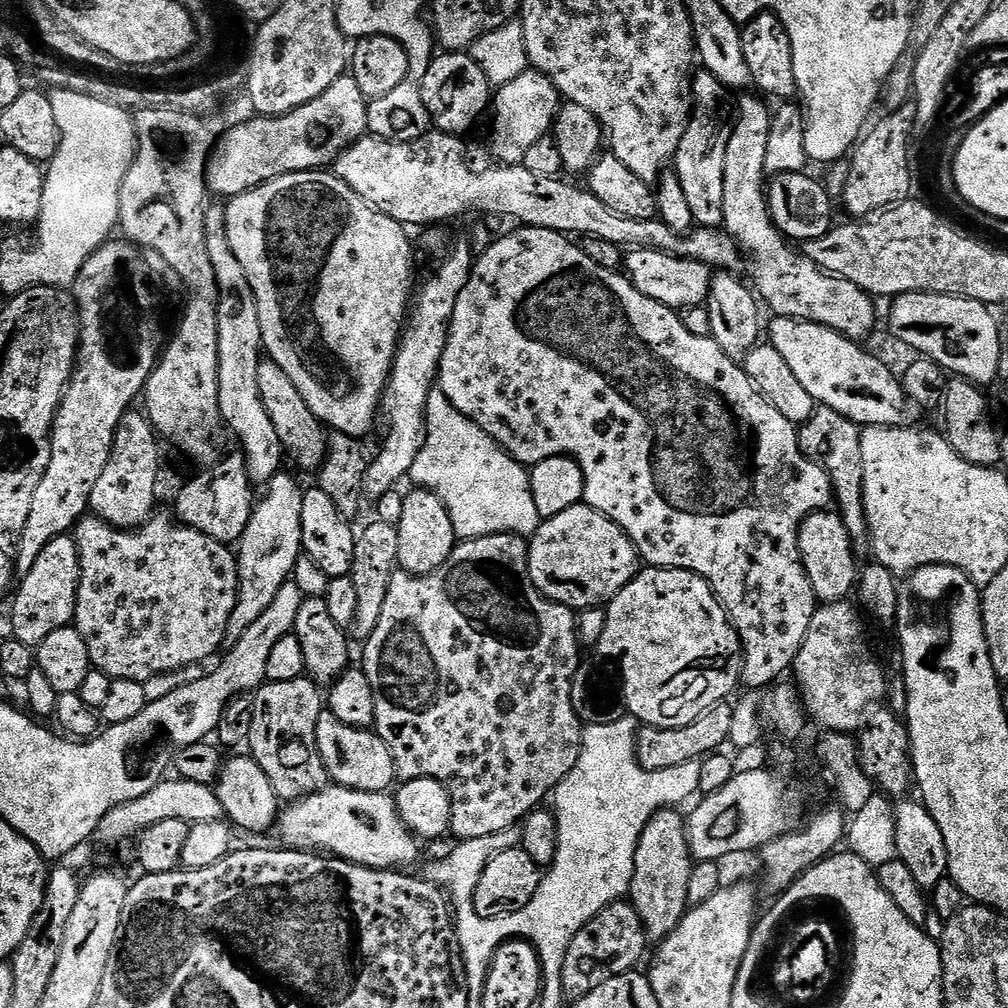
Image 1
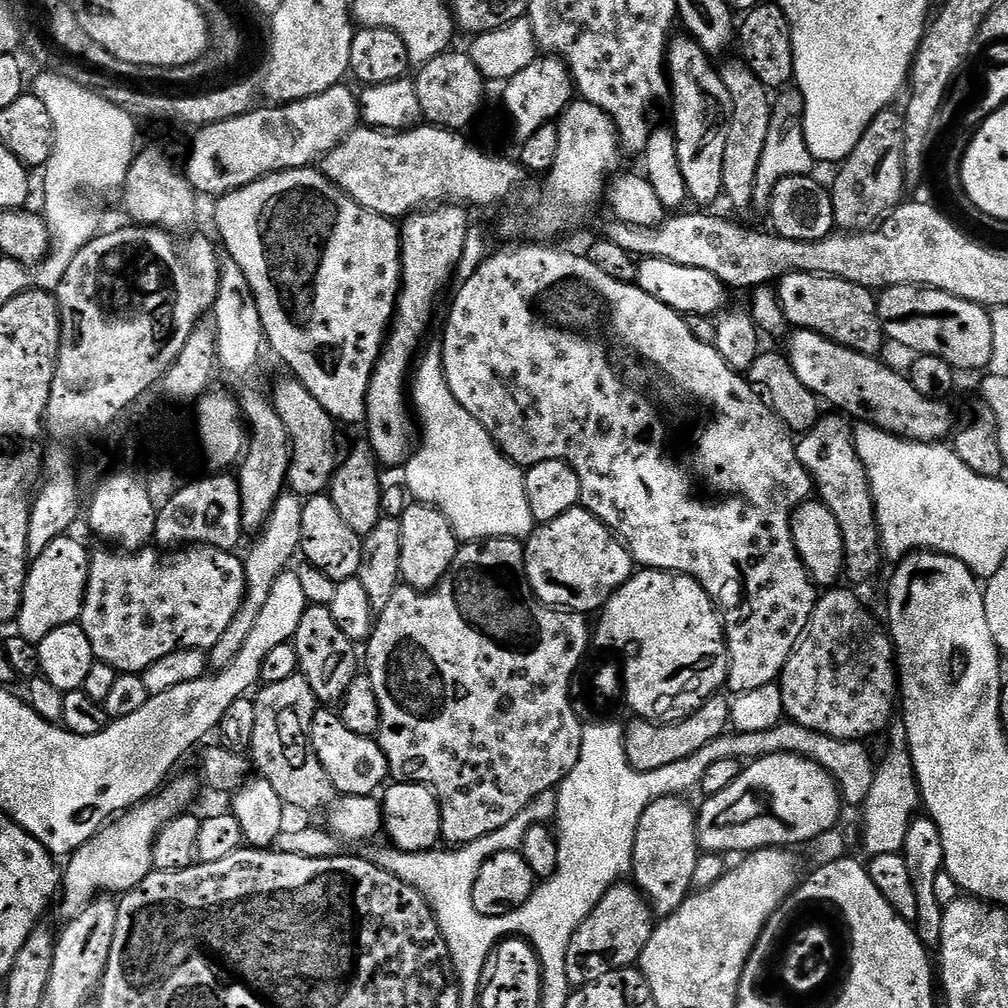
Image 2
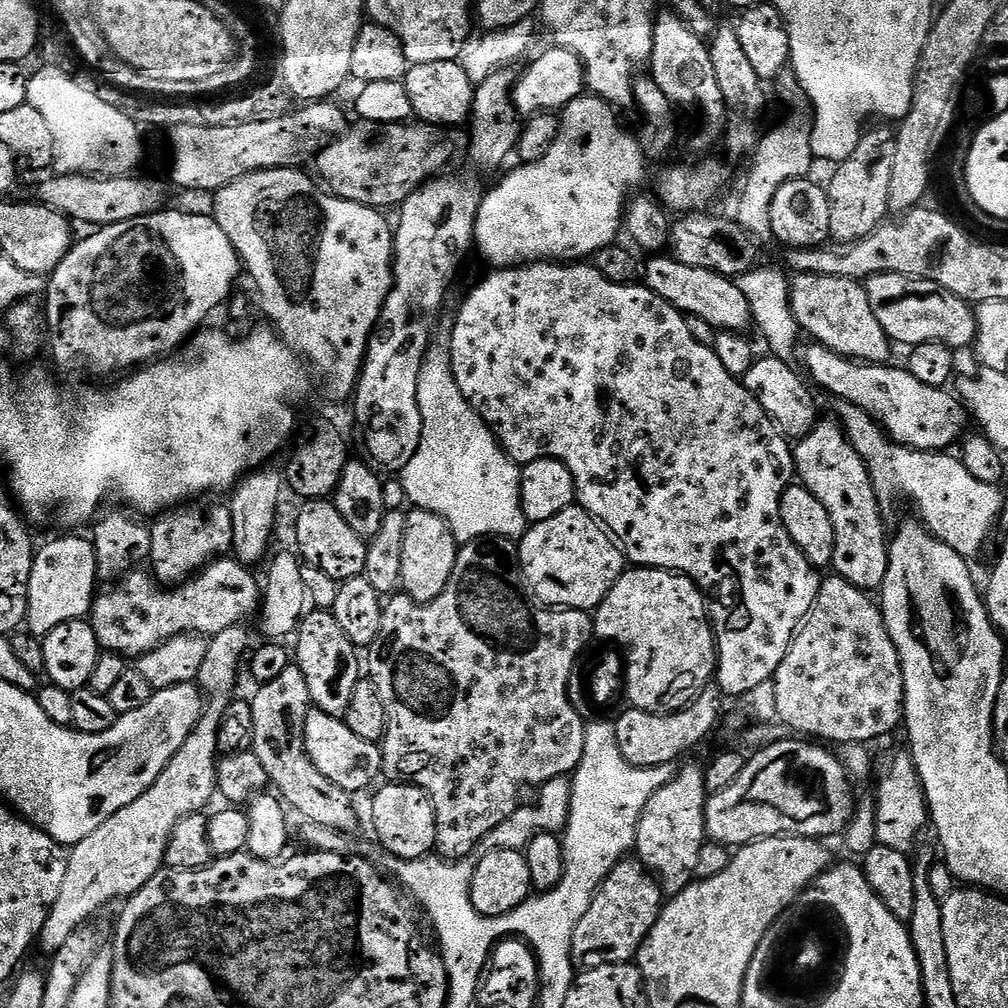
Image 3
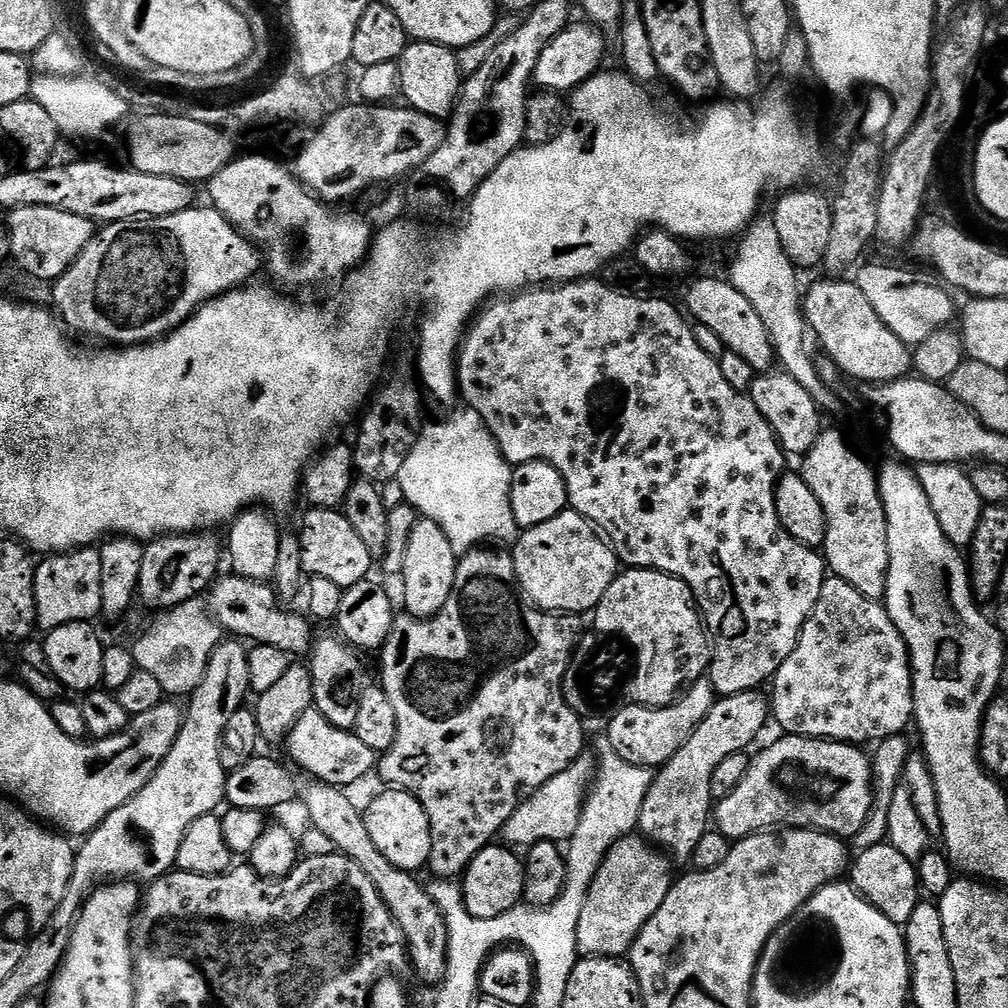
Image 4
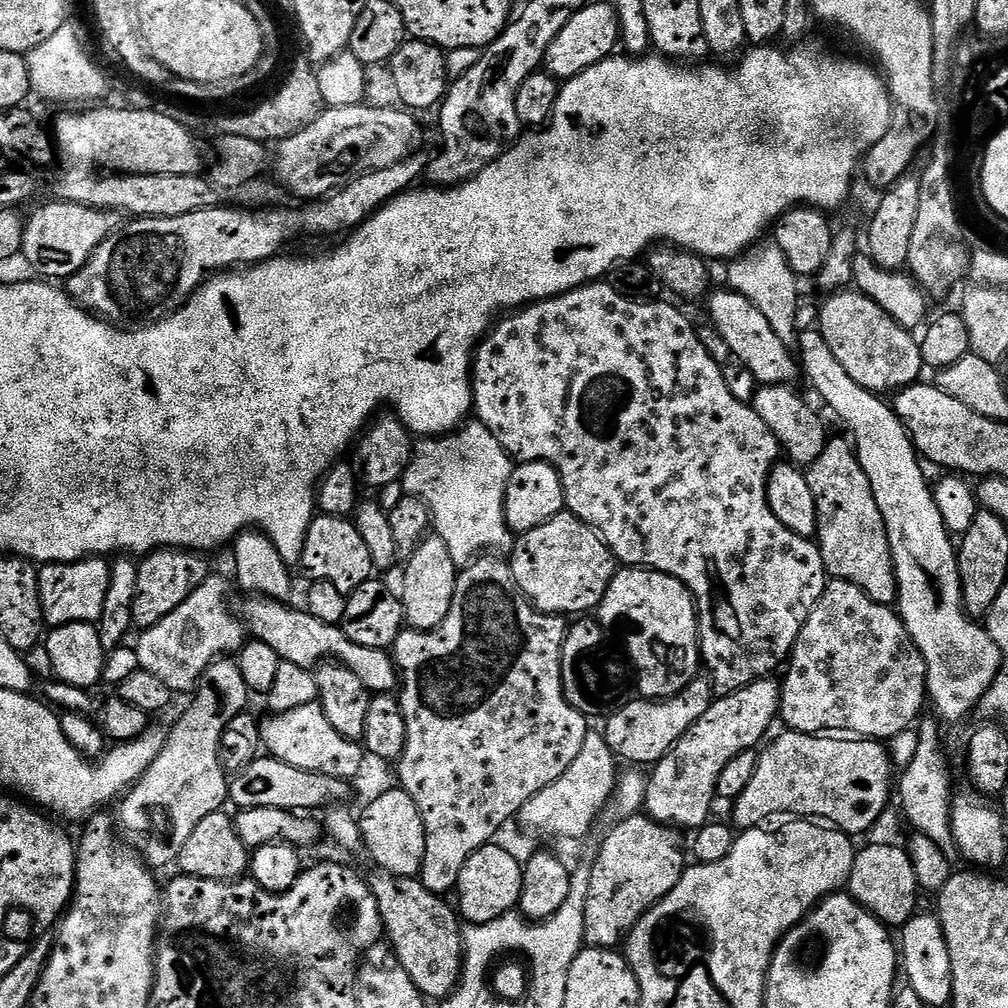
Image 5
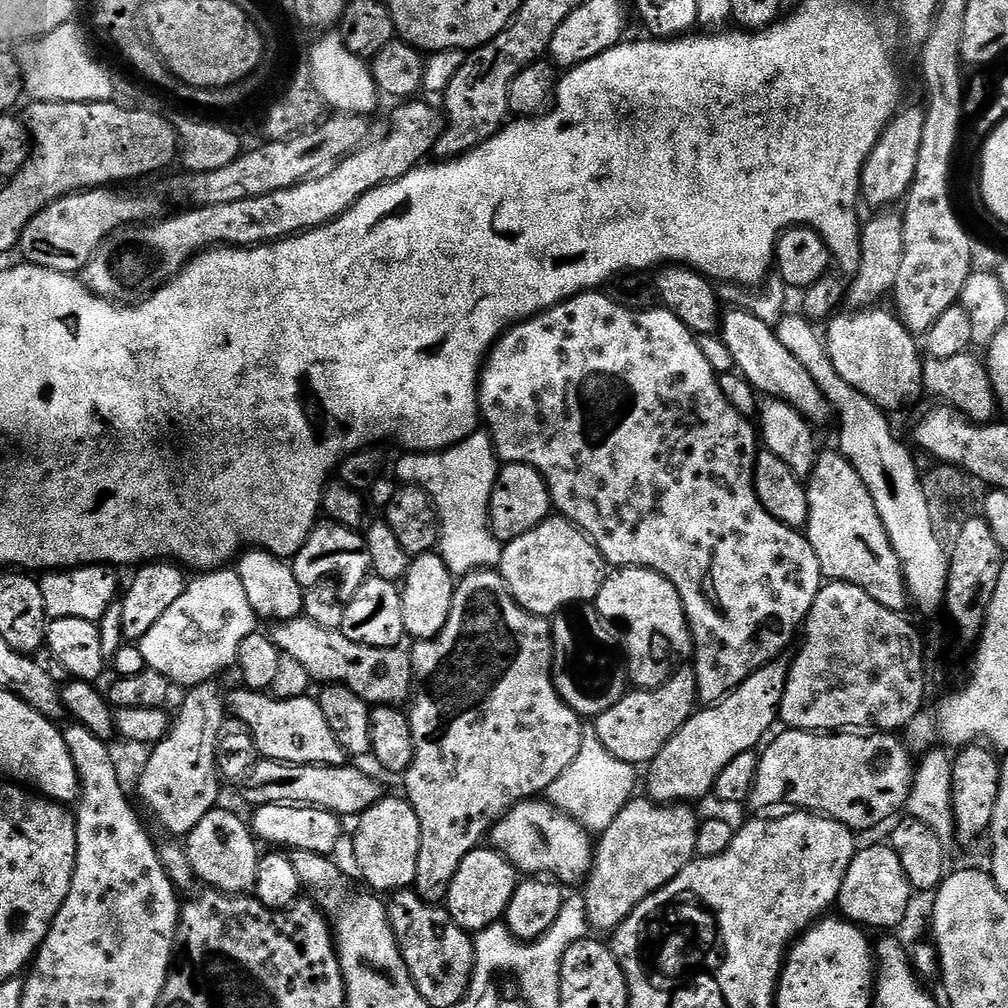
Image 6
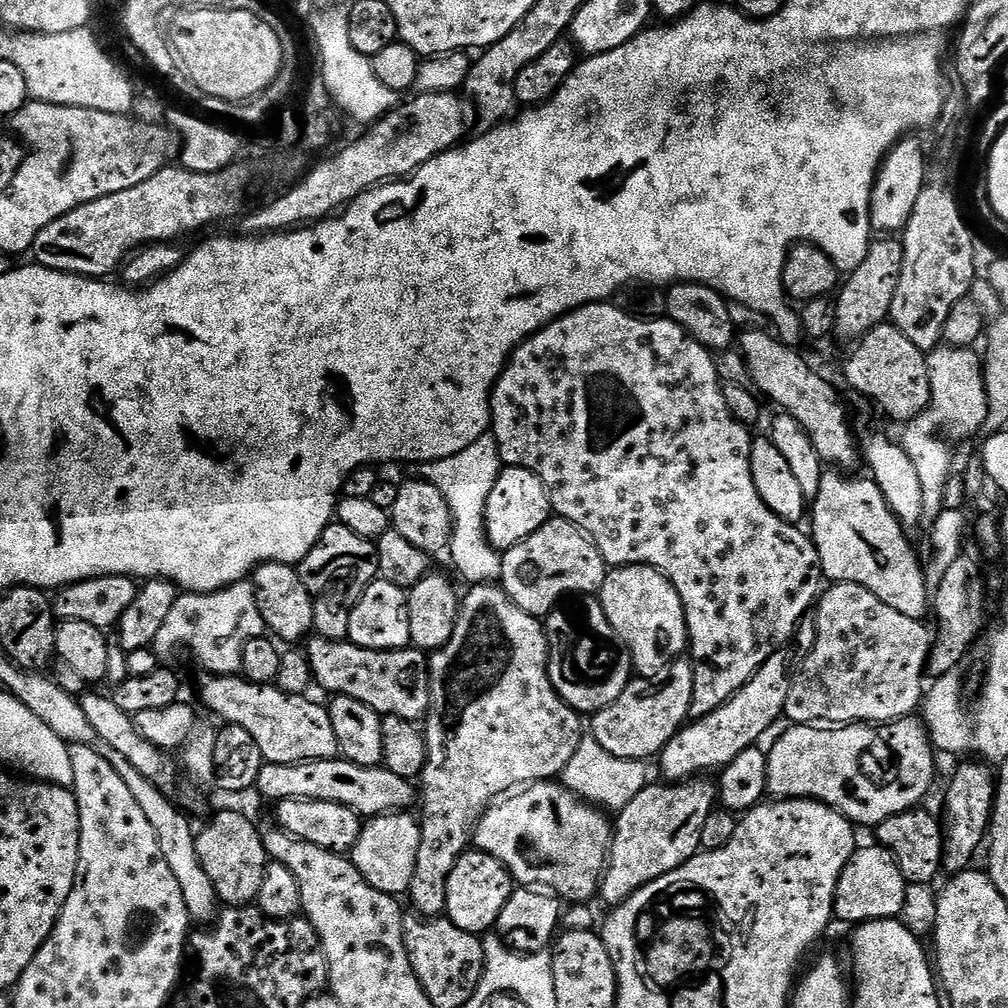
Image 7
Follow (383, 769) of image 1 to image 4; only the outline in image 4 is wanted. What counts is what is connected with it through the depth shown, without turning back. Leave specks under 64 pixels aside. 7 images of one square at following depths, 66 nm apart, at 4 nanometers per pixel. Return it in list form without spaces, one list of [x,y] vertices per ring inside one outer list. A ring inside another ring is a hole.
[[[315,706],[304,711],[298,722],[292,727],[286,741],[286,749],[300,768],[305,768],[321,784],[333,784],[335,788],[351,789],[351,784],[364,780],[373,775],[378,764],[378,754],[365,746],[356,736],[355,731],[339,728],[326,718]]]

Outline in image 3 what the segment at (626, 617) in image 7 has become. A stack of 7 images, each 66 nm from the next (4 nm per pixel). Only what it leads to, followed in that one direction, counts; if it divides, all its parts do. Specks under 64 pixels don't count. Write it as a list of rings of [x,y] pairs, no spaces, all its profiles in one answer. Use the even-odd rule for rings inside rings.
[[[629,567],[614,582],[610,594],[594,609],[594,636],[598,641],[613,640],[628,651],[626,700],[631,707],[647,712],[677,712],[687,706],[716,675],[716,634],[706,597],[689,576],[666,568]]]

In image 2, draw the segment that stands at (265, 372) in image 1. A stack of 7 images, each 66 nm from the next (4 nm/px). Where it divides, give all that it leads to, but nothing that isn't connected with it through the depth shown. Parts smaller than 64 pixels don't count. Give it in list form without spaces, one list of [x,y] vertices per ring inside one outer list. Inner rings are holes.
[[[295,378],[280,380],[273,386],[271,402],[274,410],[282,418],[288,431],[288,438],[292,442],[292,457],[288,467],[287,487],[301,498],[319,496],[327,493],[332,486],[332,479],[337,466],[342,459],[340,444],[336,441],[337,421],[324,409],[322,402],[302,386],[302,382]]]

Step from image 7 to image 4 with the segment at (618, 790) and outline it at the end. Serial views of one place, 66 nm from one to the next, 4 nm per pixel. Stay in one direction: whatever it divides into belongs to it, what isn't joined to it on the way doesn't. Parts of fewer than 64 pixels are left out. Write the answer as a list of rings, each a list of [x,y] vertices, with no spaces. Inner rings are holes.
[[[583,752],[570,767],[555,775],[550,782],[535,789],[526,799],[521,801],[514,814],[507,820],[502,833],[503,839],[509,845],[519,848],[529,848],[540,841],[554,841],[559,844],[567,843],[578,828],[584,801],[591,789],[596,773],[596,758],[593,753]]]

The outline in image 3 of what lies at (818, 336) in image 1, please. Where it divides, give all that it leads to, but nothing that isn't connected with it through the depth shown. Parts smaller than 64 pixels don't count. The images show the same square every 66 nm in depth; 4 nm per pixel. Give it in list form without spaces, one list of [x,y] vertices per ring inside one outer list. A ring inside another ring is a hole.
[[[813,343],[811,347],[804,356],[810,380],[812,375],[811,383],[817,389],[842,398],[870,414],[870,418],[877,421],[881,429],[897,444],[919,452],[944,452],[951,449],[948,447],[956,439],[959,441],[965,435],[964,427],[967,426],[968,420],[970,424],[969,413],[948,390],[918,382],[918,378],[914,378],[914,374],[910,374],[904,366],[892,368],[893,366],[865,364],[839,356],[825,344]]]

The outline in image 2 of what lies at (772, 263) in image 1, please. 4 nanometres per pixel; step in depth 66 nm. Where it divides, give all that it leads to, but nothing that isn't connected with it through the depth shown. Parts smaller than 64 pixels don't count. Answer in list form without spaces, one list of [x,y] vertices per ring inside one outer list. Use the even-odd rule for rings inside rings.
[[[736,60],[720,68],[722,82],[726,82],[726,90],[730,90],[732,95],[730,135],[726,138],[726,154],[722,162],[723,195],[726,200],[728,196],[734,207],[751,209],[752,191],[758,174],[758,158],[762,158],[762,146],[766,146],[766,133],[770,130],[772,100],[769,89],[748,69],[747,64]],[[791,272],[778,280],[778,295],[784,311],[785,321],[796,328],[808,328],[811,332],[822,334],[827,340],[838,342],[855,352],[876,356],[879,348],[886,344],[884,330],[877,316],[877,297],[869,289],[854,282],[839,280],[833,276],[811,276],[801,272]]]

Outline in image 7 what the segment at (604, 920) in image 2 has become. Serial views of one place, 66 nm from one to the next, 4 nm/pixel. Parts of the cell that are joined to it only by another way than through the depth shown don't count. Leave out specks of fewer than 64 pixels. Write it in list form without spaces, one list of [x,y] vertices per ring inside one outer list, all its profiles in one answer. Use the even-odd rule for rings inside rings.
[[[696,778],[691,782],[655,782],[649,783],[636,798],[631,799],[629,804],[618,812],[614,820],[614,831],[612,833],[612,847],[608,849],[608,862],[602,873],[600,881],[600,890],[598,893],[599,899],[604,899],[608,906],[615,906],[622,904],[630,899],[638,890],[642,890],[642,886],[646,886],[650,882],[654,882],[658,878],[662,878],[666,874],[670,874],[674,870],[678,870],[684,863],[701,851],[700,839],[702,838],[702,825],[706,823],[706,818],[710,818],[710,814],[717,807],[718,804],[718,788],[715,783],[712,784],[708,778]]]

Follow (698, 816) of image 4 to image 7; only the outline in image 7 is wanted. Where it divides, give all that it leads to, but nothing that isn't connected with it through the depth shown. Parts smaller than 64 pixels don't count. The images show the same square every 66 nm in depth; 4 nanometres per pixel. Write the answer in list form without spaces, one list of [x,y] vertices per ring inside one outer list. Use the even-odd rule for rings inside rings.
[[[815,619],[801,620],[792,639],[783,648],[776,649],[776,653],[752,675],[742,690],[735,692],[722,707],[715,708],[710,714],[685,723],[676,736],[670,738],[658,757],[660,772],[665,776],[661,777],[668,782],[688,782],[701,774],[712,774],[725,768],[738,758],[738,754],[742,754],[742,750],[759,745],[760,739],[771,730],[772,723],[784,716],[790,686],[804,665],[804,659],[810,650],[814,650],[815,641]]]

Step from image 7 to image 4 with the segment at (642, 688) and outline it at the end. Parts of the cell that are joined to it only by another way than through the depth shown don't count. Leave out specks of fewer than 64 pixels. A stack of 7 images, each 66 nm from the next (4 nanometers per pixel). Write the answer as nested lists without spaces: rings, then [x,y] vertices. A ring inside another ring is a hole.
[[[705,678],[694,682],[679,700],[661,708],[625,703],[607,721],[609,724],[606,739],[610,742],[610,746],[614,746],[618,758],[634,766],[659,770],[666,762],[670,762],[670,758],[674,758],[674,754],[678,754],[678,750],[682,750],[686,738],[690,738],[690,734],[694,734],[702,718],[710,714],[717,699],[718,693],[711,679]]]

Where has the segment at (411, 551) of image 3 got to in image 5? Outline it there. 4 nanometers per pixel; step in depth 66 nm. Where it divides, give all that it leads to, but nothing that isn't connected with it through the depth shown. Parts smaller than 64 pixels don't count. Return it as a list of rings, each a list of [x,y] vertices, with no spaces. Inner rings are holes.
[[[435,534],[425,536],[418,550],[407,557],[404,568],[404,619],[409,629],[418,632],[429,632],[442,622],[446,622],[446,614],[450,614],[450,606],[456,593],[456,577],[458,565],[450,558],[450,550],[446,550],[446,542]]]

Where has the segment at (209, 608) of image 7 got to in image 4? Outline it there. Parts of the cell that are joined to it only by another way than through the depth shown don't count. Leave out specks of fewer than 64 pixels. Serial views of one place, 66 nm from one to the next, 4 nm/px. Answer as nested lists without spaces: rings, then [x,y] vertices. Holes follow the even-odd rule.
[[[197,598],[171,609],[149,632],[144,632],[131,645],[139,671],[151,674],[172,698],[191,697],[206,674],[206,666],[220,645],[222,629],[208,611],[205,601]]]

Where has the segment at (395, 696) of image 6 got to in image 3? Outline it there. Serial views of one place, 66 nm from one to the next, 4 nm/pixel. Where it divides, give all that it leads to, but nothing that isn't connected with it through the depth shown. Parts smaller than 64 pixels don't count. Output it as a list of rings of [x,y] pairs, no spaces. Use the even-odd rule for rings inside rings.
[[[217,558],[211,563],[207,565],[203,570],[196,573],[195,576],[192,577],[191,580],[186,584],[182,584],[179,586],[172,587],[164,587],[156,583],[155,579],[147,571],[144,570],[133,570],[128,573],[128,575],[121,578],[121,580],[115,581],[111,585],[112,588],[109,592],[101,591],[99,595],[97,595],[96,599],[92,602],[92,611],[90,613],[90,623],[92,625],[92,629],[94,630],[94,634],[98,638],[98,642],[100,643],[101,649],[105,652],[113,652],[114,654],[118,654],[119,656],[125,658],[139,658],[141,656],[145,656],[147,652],[152,652],[156,647],[160,644],[165,644],[167,640],[170,638],[174,638],[175,636],[186,636],[189,634],[195,634],[197,636],[203,636],[205,638],[211,638],[217,636],[218,634],[222,634],[222,630],[226,630],[227,628],[234,628],[245,623],[244,619],[247,616],[257,615],[258,605],[262,600],[262,588],[261,585],[256,585],[256,580],[251,576],[249,569],[245,567],[245,565],[241,564],[239,560],[235,558],[229,558],[229,560],[224,560],[225,558]]]

